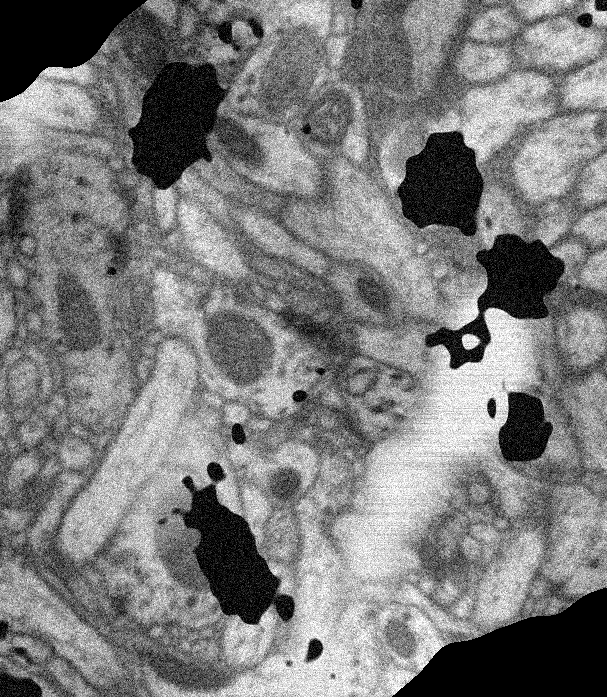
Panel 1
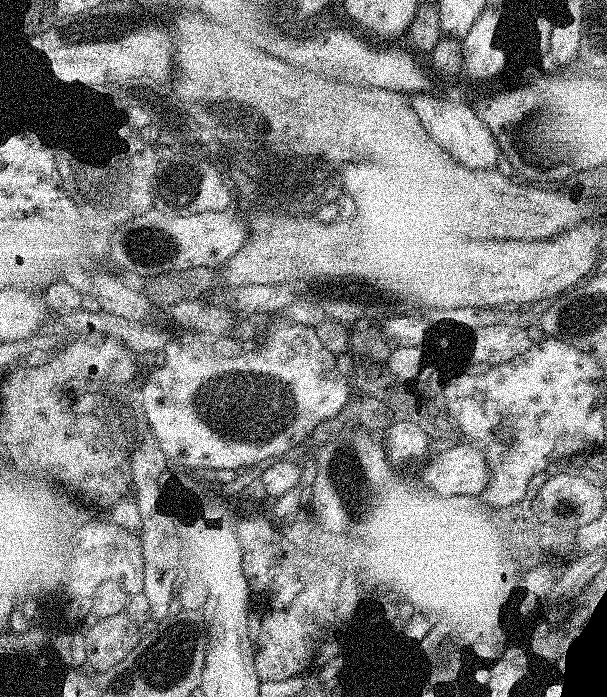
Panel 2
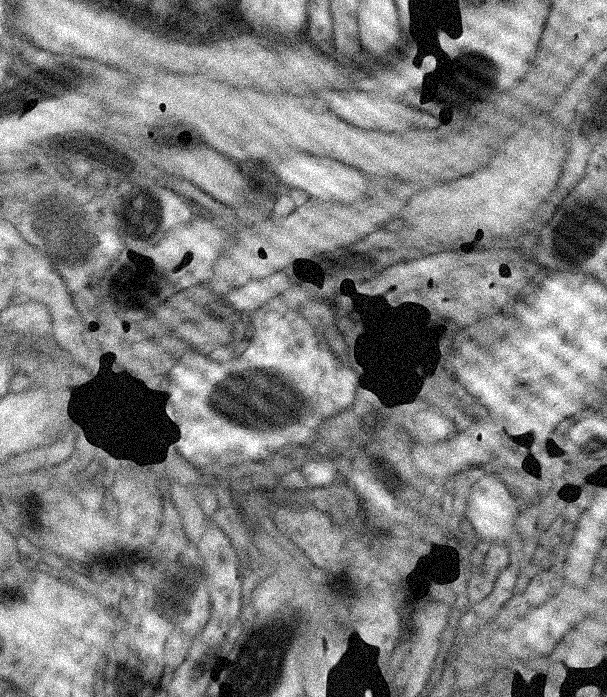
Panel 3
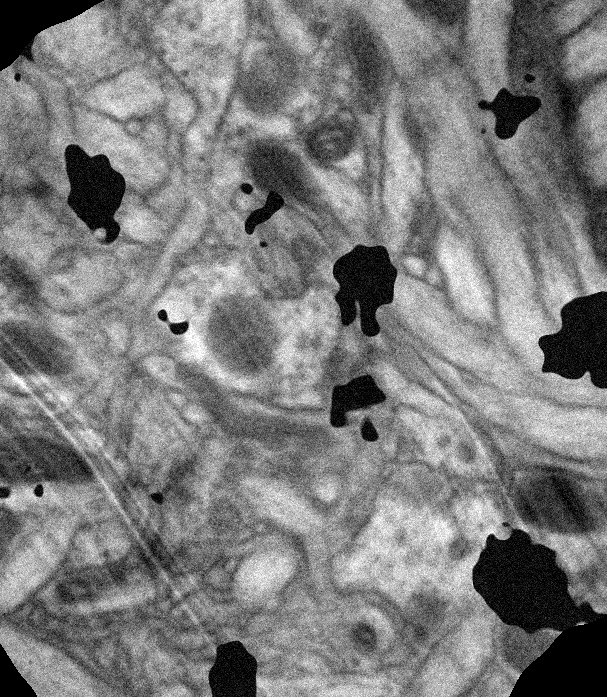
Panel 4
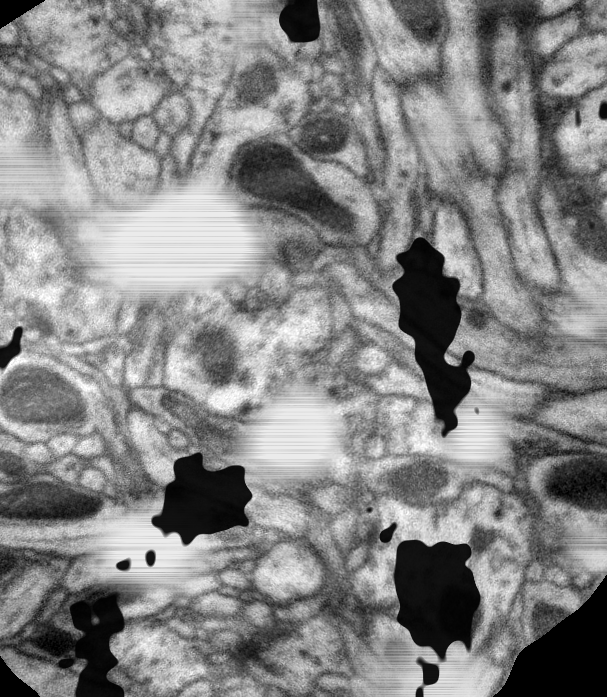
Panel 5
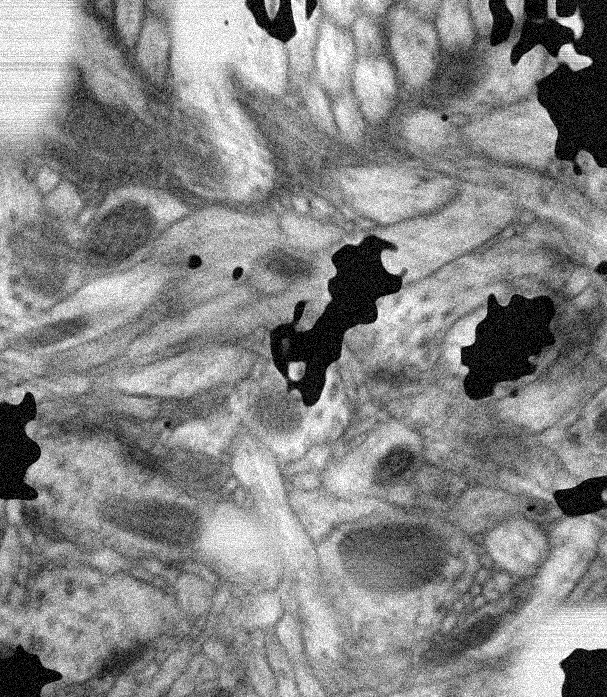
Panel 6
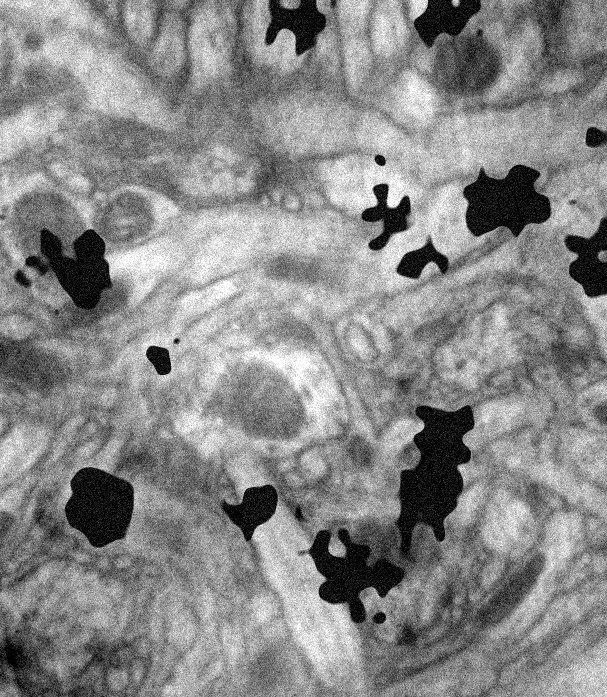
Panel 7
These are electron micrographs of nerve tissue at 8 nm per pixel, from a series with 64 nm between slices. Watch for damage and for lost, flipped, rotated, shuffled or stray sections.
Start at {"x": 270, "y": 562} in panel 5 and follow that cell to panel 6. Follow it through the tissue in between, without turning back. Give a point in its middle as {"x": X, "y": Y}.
{"x": 518, "y": 547}

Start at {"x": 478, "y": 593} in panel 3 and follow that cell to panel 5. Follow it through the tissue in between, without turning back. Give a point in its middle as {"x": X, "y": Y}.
{"x": 217, "y": 605}

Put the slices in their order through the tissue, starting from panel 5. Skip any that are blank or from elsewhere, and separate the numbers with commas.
5, 4, 3, 2, 7, 1, 6

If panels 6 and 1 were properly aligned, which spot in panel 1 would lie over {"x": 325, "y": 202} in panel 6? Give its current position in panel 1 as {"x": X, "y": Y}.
{"x": 458, "y": 291}

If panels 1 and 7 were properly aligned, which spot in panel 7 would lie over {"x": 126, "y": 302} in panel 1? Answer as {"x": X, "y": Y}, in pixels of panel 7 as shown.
{"x": 178, "y": 474}

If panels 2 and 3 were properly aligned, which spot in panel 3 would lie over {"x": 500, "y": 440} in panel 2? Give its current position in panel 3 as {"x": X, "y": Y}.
{"x": 517, "y": 400}

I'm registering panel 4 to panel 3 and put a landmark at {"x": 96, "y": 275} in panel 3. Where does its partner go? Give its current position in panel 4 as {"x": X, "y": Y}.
{"x": 254, "y": 133}

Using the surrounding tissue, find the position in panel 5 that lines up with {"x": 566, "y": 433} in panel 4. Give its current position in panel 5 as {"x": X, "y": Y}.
{"x": 582, "y": 417}

